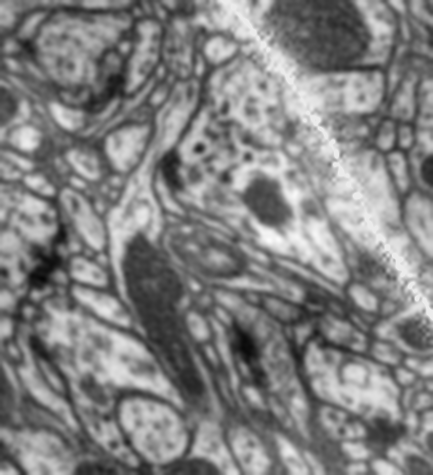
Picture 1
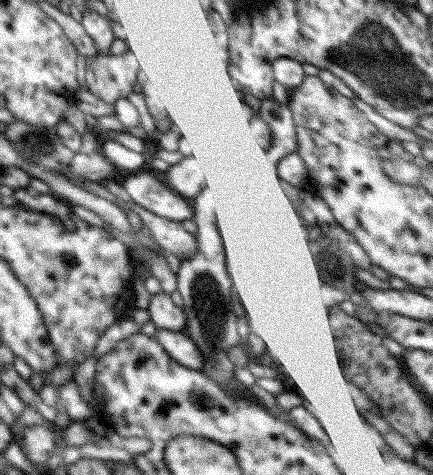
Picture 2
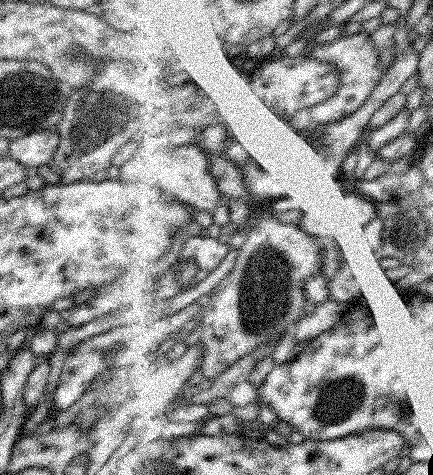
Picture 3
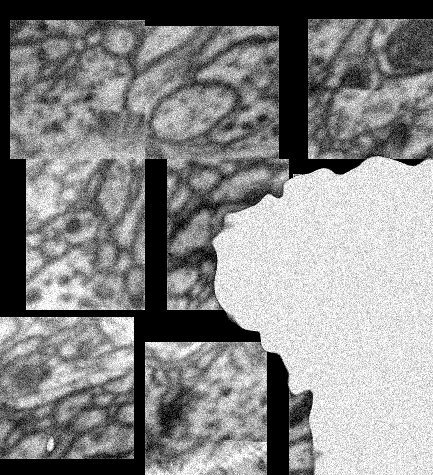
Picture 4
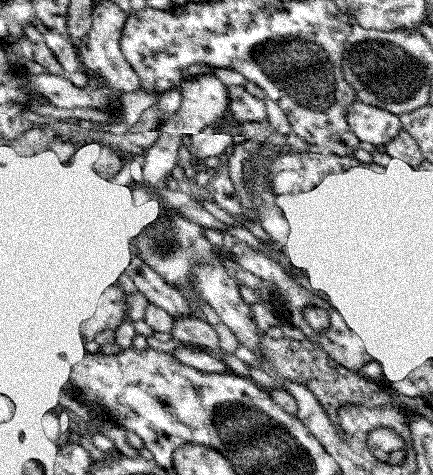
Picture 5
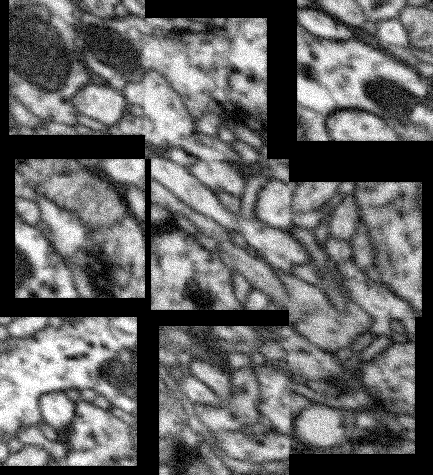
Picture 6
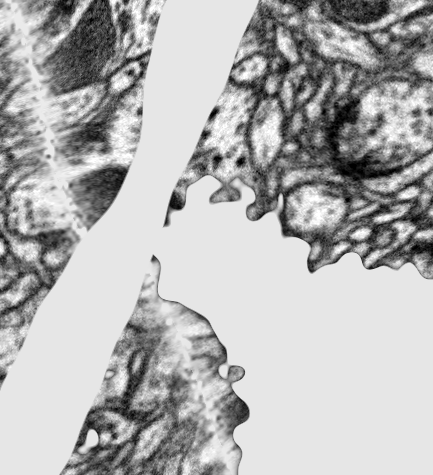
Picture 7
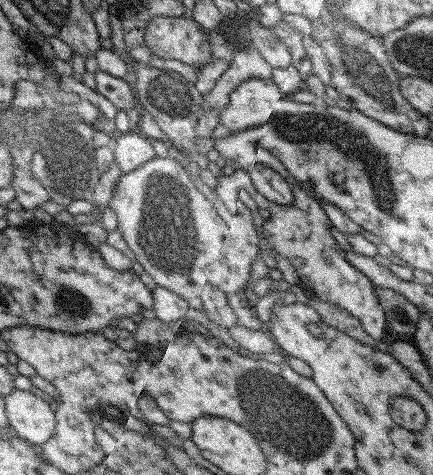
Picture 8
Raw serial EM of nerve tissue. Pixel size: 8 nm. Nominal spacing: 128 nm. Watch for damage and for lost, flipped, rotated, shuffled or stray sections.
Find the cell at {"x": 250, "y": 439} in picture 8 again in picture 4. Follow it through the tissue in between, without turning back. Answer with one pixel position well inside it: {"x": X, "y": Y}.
{"x": 183, "y": 116}

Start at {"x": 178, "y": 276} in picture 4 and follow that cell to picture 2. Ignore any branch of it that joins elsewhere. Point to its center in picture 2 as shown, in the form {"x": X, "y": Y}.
{"x": 165, "y": 315}

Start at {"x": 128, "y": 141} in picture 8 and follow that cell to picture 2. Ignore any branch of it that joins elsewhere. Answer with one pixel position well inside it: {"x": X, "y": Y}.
{"x": 93, "y": 167}

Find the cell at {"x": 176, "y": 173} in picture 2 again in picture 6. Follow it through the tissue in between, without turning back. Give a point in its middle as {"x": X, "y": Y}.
{"x": 319, "y": 187}

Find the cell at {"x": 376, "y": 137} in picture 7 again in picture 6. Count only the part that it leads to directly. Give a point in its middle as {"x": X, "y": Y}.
{"x": 241, "y": 411}

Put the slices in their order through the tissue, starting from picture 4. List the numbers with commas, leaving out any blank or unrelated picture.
4, 7, 1, 2, 6, 5, 3, 8

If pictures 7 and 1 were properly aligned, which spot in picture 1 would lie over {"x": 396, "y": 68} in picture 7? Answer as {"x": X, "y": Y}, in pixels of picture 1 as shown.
{"x": 81, "y": 2}

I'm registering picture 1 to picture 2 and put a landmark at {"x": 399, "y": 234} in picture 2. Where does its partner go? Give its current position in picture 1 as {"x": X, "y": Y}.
{"x": 282, "y": 221}

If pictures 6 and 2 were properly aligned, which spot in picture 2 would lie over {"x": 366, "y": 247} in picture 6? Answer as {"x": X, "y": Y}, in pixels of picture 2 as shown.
{"x": 323, "y": 191}

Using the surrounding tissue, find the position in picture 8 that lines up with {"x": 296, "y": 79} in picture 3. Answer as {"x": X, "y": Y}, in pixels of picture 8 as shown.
{"x": 187, "y": 34}

